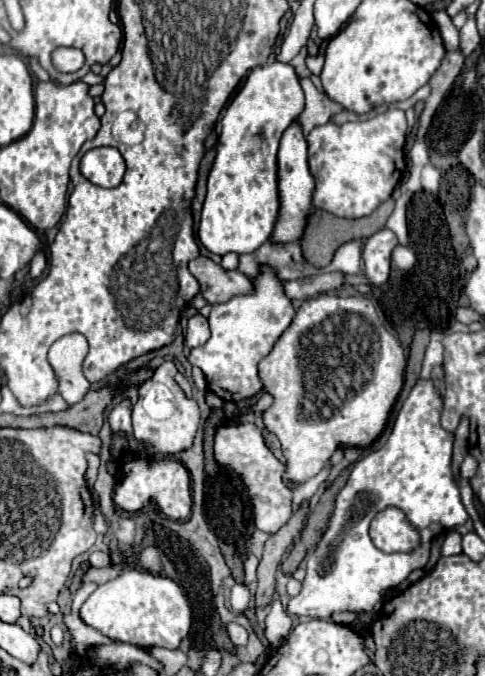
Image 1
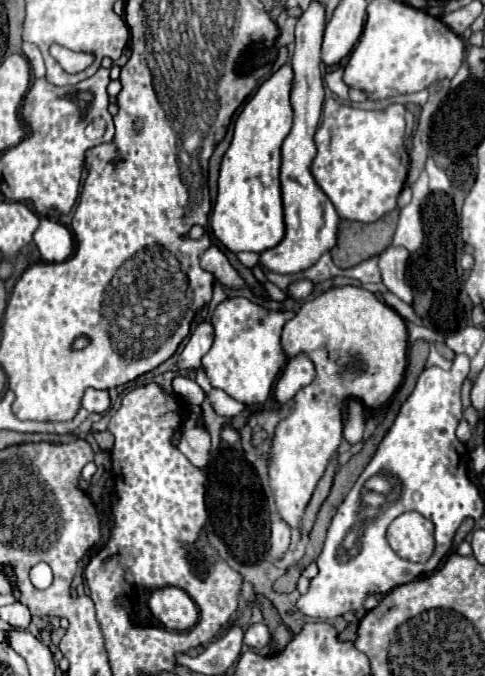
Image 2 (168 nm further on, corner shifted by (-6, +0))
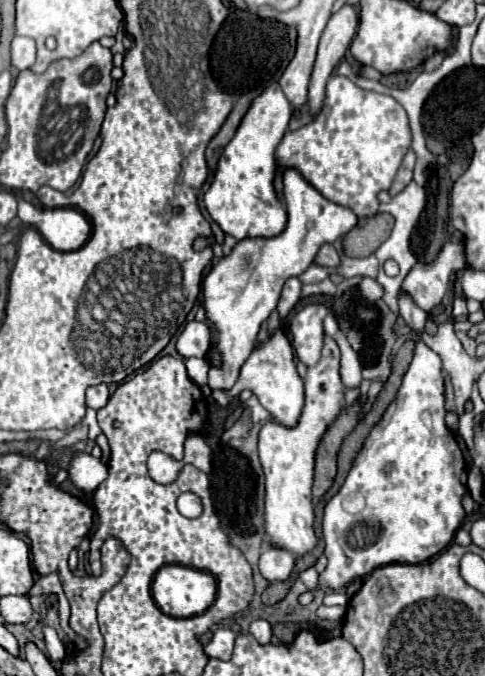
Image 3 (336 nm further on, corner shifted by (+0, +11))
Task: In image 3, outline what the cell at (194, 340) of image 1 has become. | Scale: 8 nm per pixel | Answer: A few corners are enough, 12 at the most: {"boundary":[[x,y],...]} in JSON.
{"boundary":[[190,321],[176,341],[176,351],[206,357],[210,329]]}

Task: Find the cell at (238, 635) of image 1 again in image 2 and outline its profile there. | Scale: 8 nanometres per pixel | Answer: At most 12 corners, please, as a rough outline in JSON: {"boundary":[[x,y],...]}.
{"boundary":[[254,624],[244,634],[244,644],[254,650],[270,642],[266,624]]}

